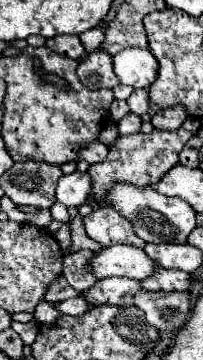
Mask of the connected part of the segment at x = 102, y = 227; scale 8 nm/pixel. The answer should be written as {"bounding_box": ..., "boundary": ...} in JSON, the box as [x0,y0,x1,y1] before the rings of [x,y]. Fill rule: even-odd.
{"bounding_box":[84,206,146,248],"boundary":[[[110,206],[96,208],[90,216],[86,216],[84,228],[88,236],[104,248],[114,244],[132,244],[138,248],[146,246],[146,242],[136,236],[132,222]]]}

